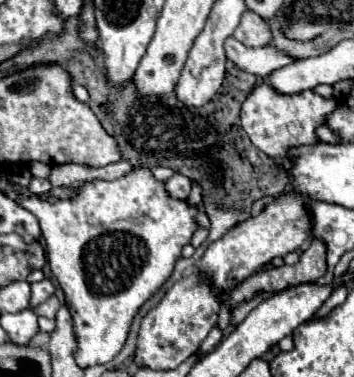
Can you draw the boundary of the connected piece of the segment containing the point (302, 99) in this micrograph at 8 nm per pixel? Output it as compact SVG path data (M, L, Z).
M258 80L242 104L240 120L244 132L258 150L274 160L288 164L292 160L292 148L314 146L318 142L316 128L326 122L326 116L334 112L334 108L338 108L338 102L334 98L322 98L314 90L282 96L280 92L274 92L274 88L270 88L266 82Z

